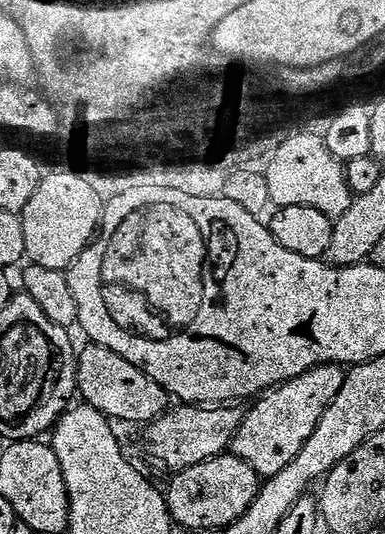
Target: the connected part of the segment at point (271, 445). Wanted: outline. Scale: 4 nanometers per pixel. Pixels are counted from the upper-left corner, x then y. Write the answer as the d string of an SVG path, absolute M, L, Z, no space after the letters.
M321 364L257 397L249 405L250 412L248 408L243 415L242 425L230 443L229 451L248 462L260 478L280 474L280 470L304 450L304 442L312 438L320 418L324 418L324 410L328 410L332 398L340 394L346 373L347 369L341 364Z

